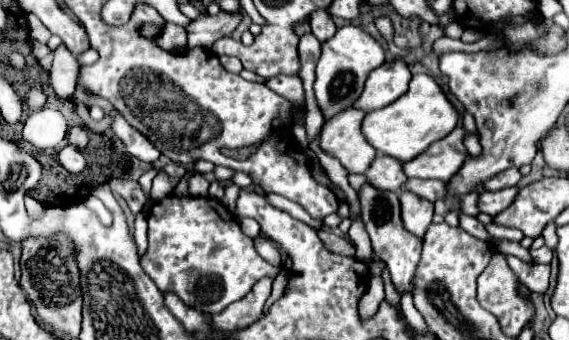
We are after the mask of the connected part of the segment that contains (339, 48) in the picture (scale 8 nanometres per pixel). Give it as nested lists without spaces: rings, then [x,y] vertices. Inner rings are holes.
[[[347,24],[337,30],[337,34],[323,42],[323,52],[317,62],[317,80],[315,80],[315,98],[325,116],[331,120],[335,114],[349,110],[363,92],[365,80],[371,70],[379,68],[385,62],[383,46],[363,28]]]

